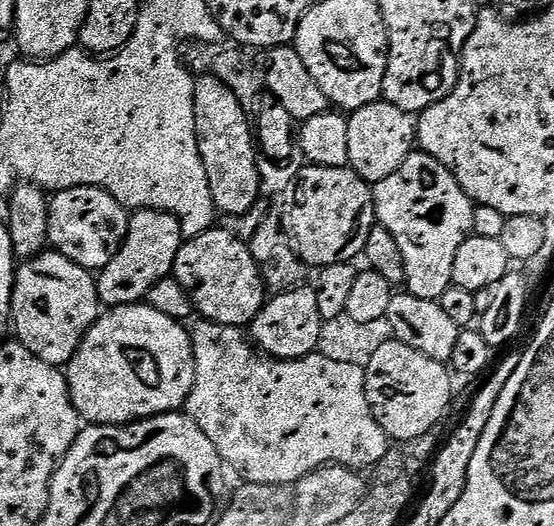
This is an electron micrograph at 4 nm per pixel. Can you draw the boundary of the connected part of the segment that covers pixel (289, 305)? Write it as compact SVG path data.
M302 284L292 290L274 293L266 301L259 316L249 323L247 334L262 354L286 362L318 353L321 325L317 313L317 291L312 285Z

